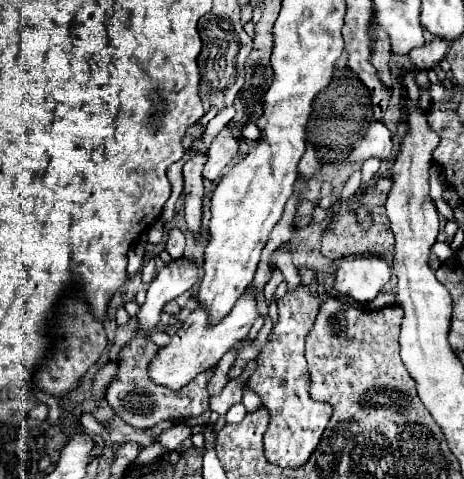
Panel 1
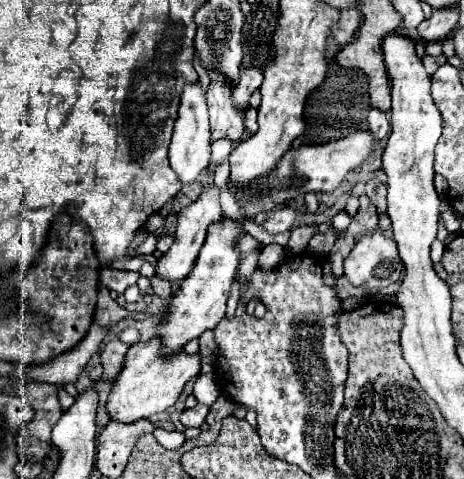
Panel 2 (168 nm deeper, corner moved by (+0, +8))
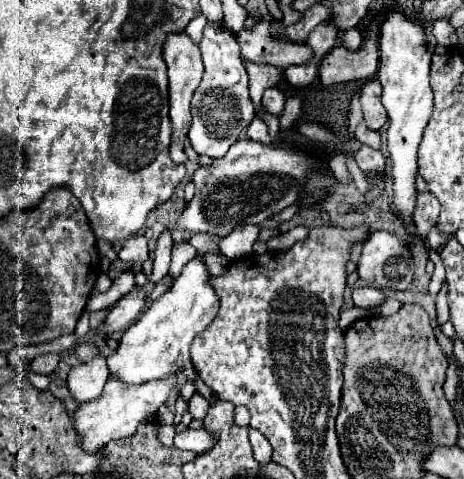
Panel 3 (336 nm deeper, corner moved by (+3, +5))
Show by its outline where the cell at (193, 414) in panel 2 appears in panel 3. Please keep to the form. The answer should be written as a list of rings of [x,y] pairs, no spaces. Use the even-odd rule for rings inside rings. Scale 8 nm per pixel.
[[[192,395],[190,403],[188,403],[188,409],[190,409],[194,419],[204,419],[208,409],[210,409],[210,403],[204,397],[200,397],[200,395]]]

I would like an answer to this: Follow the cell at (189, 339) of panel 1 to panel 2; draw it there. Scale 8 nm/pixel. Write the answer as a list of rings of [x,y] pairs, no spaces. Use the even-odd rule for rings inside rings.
[[[153,336],[147,342],[137,342],[129,348],[123,372],[117,376],[117,382],[111,388],[109,400],[107,400],[107,412],[113,420],[131,424],[139,418],[149,418],[153,414],[159,414],[175,404],[179,398],[183,386],[199,376],[201,368],[201,354],[187,354],[179,350],[175,356],[167,356],[163,352],[163,342],[159,336]]]

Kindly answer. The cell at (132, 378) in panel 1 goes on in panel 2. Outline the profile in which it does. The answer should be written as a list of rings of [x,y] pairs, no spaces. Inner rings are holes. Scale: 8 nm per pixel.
[[[113,338],[107,342],[107,346],[99,352],[101,354],[101,364],[103,364],[103,376],[105,376],[105,382],[109,384],[115,384],[115,376],[119,374],[119,368],[123,368],[123,360],[125,360],[125,354],[131,346],[121,342],[119,338]]]

